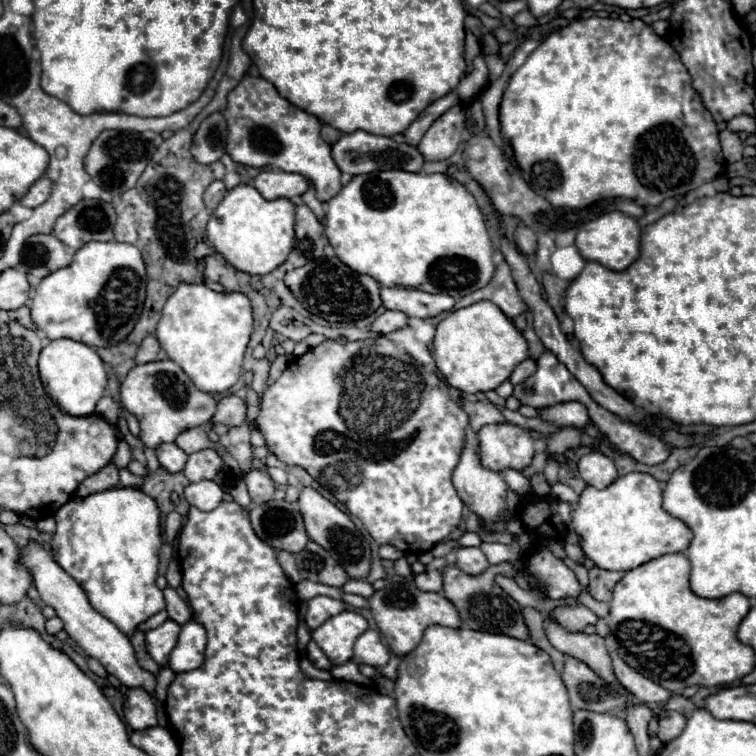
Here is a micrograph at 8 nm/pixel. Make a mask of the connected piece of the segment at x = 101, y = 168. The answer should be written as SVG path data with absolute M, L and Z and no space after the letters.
M104 130L90 146L90 150L84 158L84 168L100 188L104 188L112 194L120 194L120 192L126 192L136 186L136 180L144 172L144 168L150 162L154 152L156 152L156 146L152 142L144 140L138 132Z

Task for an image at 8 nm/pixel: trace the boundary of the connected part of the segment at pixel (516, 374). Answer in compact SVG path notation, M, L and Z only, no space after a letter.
M526 358L524 362L520 362L520 364L514 368L514 372L512 372L512 376L510 376L510 382L512 382L512 384L520 384L520 382L524 382L526 378L530 378L534 372L536 372L536 362L534 362L532 358Z

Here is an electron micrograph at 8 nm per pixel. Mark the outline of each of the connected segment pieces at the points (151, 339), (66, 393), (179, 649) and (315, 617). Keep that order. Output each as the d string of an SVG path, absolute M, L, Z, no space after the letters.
M146 336L144 342L138 348L136 354L136 364L146 364L146 362L154 362L154 360L166 360L166 352L160 348L156 336Z
M70 338L52 340L46 348L42 348L38 370L46 394L62 408L62 412L70 416L90 416L96 408L96 402L104 396L108 382L106 366L96 350Z
M188 620L182 626L178 644L170 654L168 666L176 674L196 670L204 664L204 650L206 650L206 630L204 630L204 626L196 620Z
M316 596L308 600L308 612L306 612L306 624L310 630L316 630L320 624L324 624L328 618L340 614L344 610L342 600L334 600L328 596Z

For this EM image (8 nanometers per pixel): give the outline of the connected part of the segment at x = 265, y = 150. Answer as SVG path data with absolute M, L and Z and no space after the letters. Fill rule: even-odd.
M244 76L242 82L228 94L228 110L224 114L230 124L226 152L234 162L254 168L272 166L284 172L302 174L318 190L320 202L328 202L340 192L340 170L328 152L330 144L320 138L320 120L284 100L276 88L268 84L268 80ZM244 104L250 104L250 108ZM234 108L238 112L234 112Z

